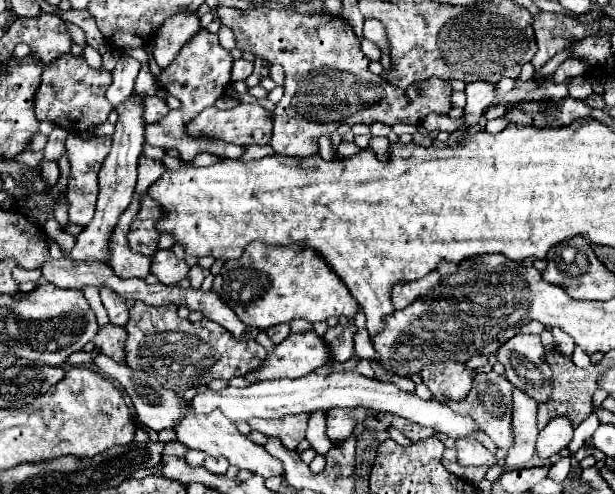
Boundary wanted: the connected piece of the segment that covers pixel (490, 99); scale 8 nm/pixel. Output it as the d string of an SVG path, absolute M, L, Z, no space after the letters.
M471 82L465 88L467 106L465 106L465 124L463 132L479 122L483 112L495 102L495 84L491 82Z

